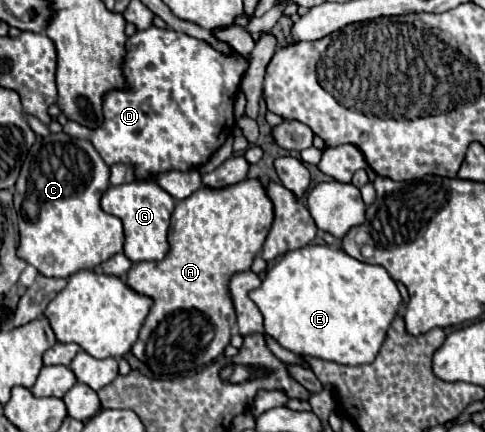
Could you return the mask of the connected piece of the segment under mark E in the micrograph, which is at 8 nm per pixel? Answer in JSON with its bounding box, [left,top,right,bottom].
[249,245,401,365]

